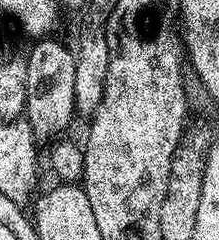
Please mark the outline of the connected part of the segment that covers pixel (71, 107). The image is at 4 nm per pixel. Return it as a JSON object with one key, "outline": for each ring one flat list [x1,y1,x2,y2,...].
{"outline":[[37,38,33,47,26,51,26,120,38,141,52,141,63,136,72,123,72,115,77,114,74,101,76,56,71,46,68,48,54,38]]}

